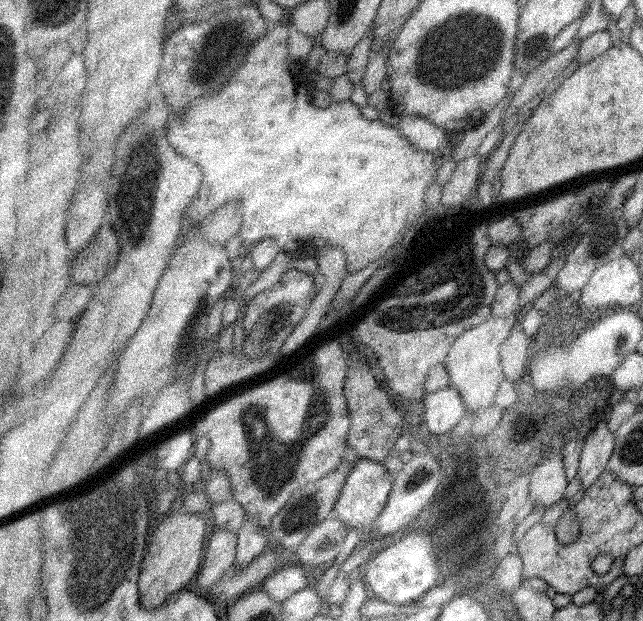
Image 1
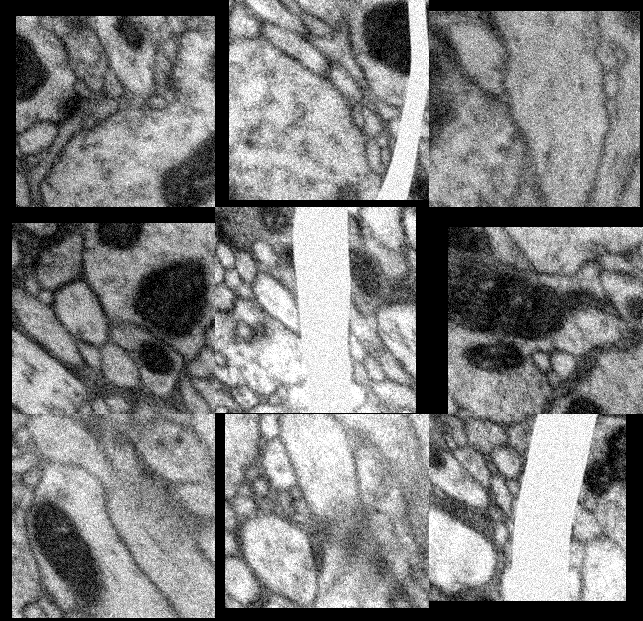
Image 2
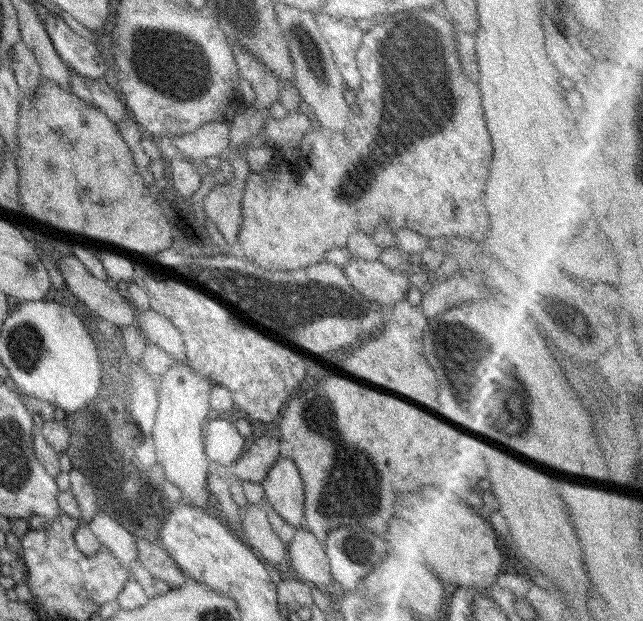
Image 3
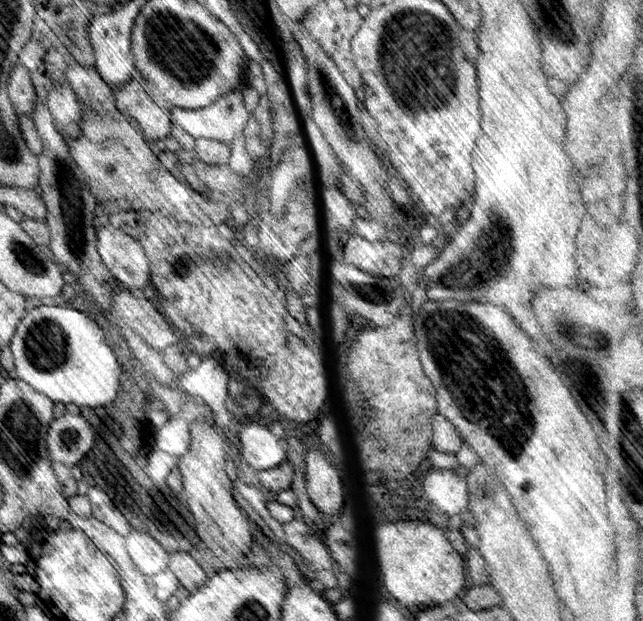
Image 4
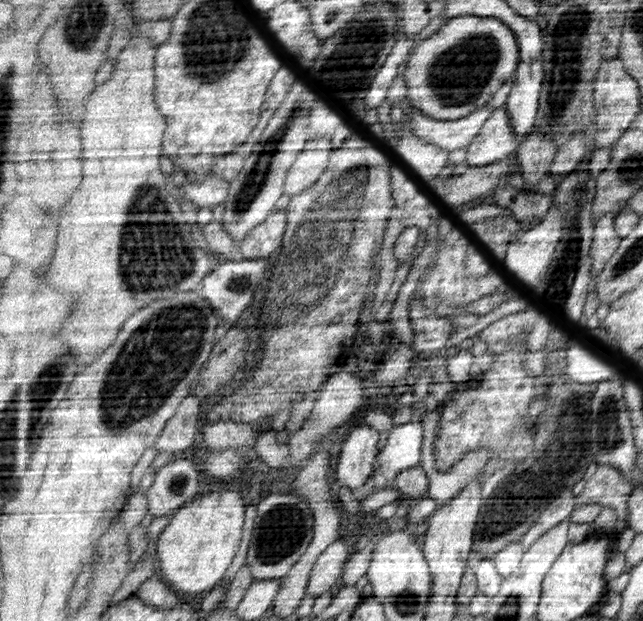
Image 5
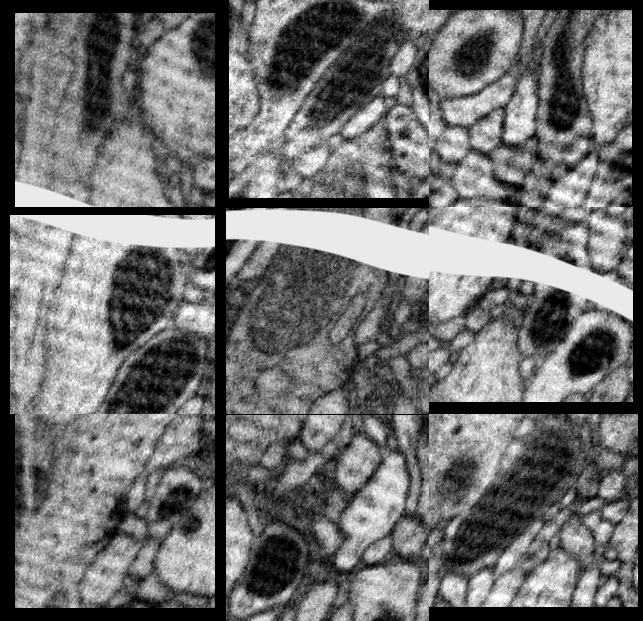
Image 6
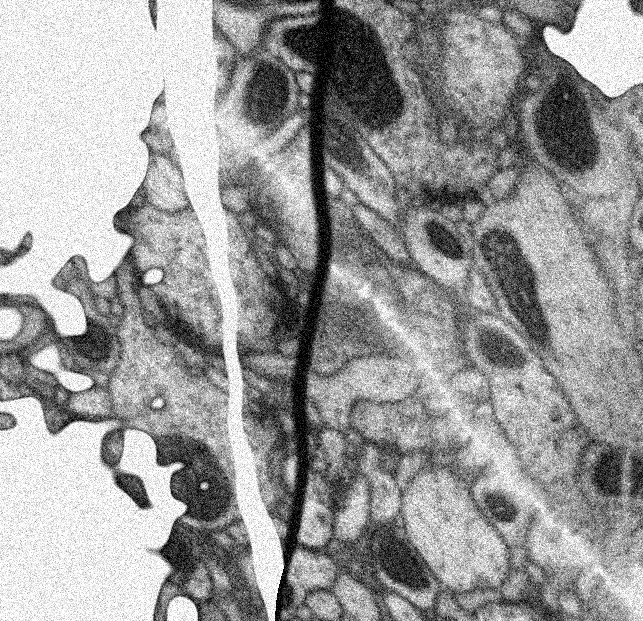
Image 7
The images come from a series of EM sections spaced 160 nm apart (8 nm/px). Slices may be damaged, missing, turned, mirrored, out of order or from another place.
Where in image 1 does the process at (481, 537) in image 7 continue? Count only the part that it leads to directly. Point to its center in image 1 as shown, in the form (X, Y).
(175, 553)

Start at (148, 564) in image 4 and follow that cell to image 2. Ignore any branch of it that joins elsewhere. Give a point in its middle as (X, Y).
(271, 295)

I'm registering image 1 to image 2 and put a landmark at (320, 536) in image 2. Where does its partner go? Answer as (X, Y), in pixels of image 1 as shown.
(134, 529)

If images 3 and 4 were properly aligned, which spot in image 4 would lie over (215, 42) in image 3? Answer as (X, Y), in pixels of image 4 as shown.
(232, 26)

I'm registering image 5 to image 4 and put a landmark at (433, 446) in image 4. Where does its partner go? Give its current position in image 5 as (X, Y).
(192, 436)

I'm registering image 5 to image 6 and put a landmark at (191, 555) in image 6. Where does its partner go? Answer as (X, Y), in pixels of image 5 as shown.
(186, 546)

